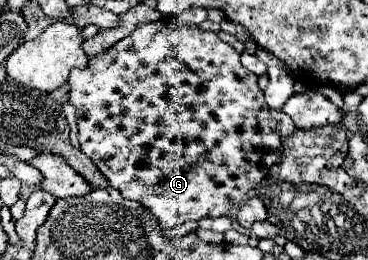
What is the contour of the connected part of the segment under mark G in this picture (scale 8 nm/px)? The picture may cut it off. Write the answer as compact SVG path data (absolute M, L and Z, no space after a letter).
M176 16L160 18L160 22L156 24L150 24L150 22L138 24L138 28L130 36L116 42L106 54L92 58L86 68L82 70L74 68L70 72L68 86L70 86L70 104L76 108L78 130L80 130L78 138L80 138L84 154L88 154L94 160L94 164L108 178L112 188L120 190L124 198L136 200L142 206L146 206L154 214L154 218L160 222L162 228L170 230L188 220L198 222L202 218L226 216L232 208L238 208L244 202L246 194L266 178L270 166L280 162L282 158L280 126L278 126L278 120L272 118L272 112L264 102L264 92L258 88L256 74L246 70L240 64L240 54L232 46L222 42L214 32L204 32L194 26L184 26L178 22Z

